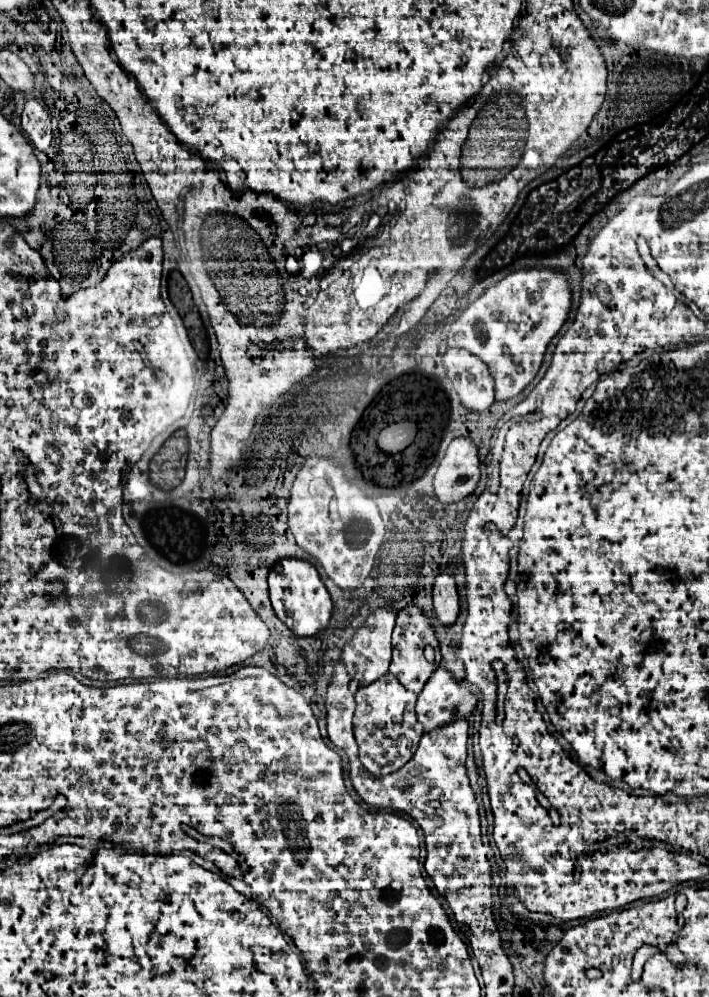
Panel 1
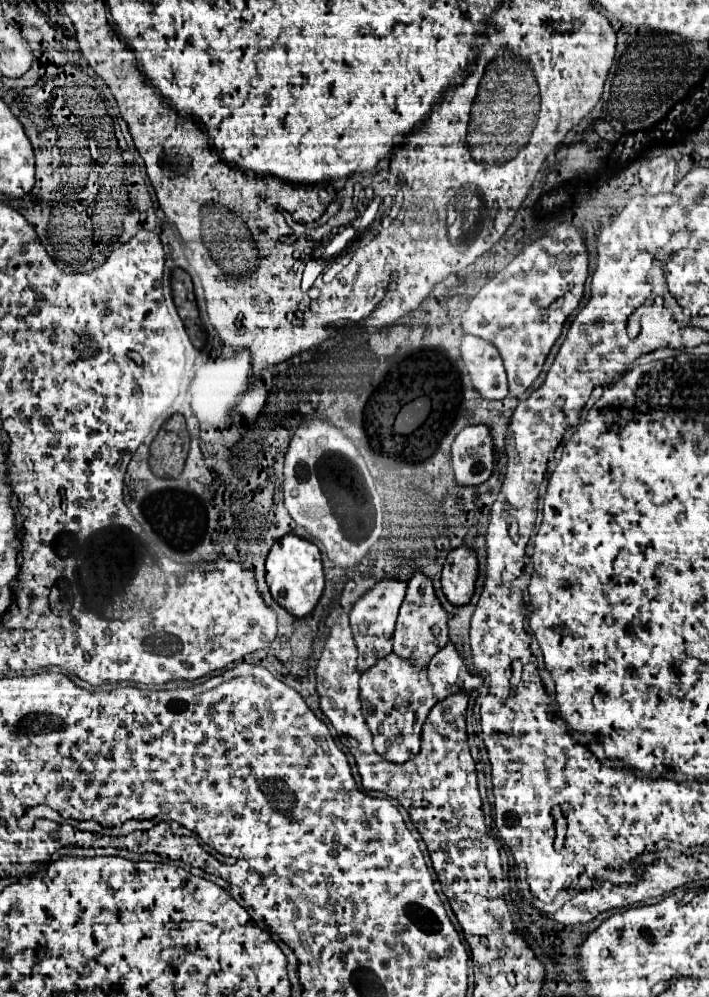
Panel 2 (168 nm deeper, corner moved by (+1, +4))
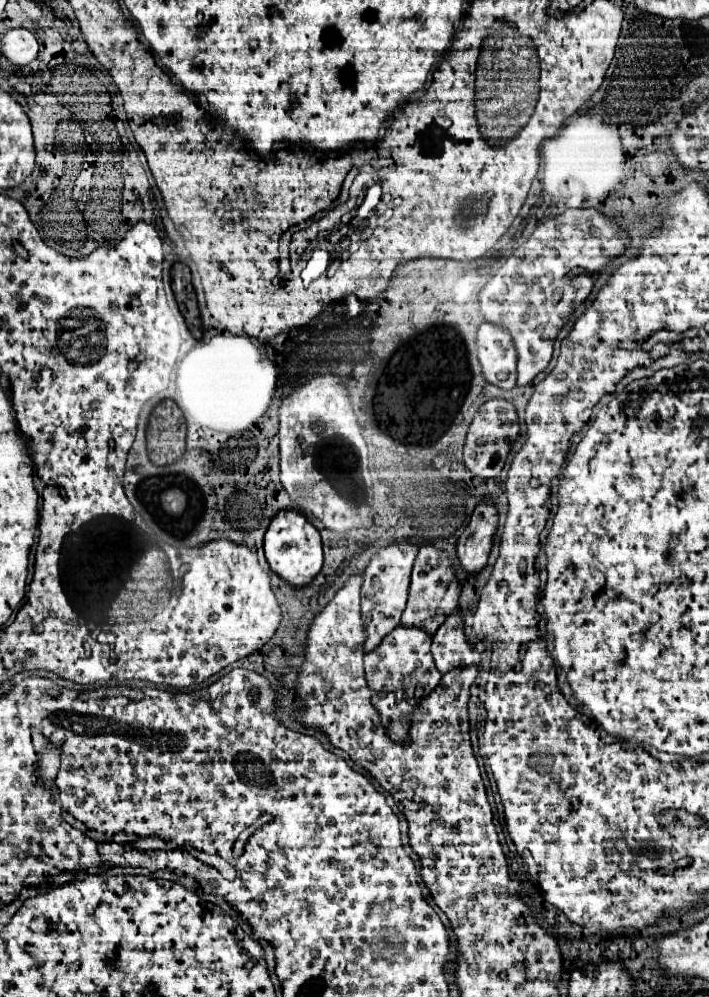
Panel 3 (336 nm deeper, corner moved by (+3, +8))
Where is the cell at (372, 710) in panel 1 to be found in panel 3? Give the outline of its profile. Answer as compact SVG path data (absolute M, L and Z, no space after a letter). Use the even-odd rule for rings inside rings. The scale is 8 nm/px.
M396 626L390 634L382 638L382 642L364 656L364 668L368 686L372 690L372 704L384 718L384 726L388 726L390 736L396 742L408 738L408 714L418 706L424 694L430 694L442 674L438 672L432 654L430 654L432 634L416 628L416 626Z

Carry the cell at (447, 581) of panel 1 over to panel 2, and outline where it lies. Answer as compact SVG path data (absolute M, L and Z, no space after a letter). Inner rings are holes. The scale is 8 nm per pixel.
M468 546L454 548L442 568L442 592L452 606L464 606L474 594L478 562Z

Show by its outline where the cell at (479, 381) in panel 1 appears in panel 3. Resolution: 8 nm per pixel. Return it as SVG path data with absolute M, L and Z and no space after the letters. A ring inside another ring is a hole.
M484 322L478 330L478 358L490 384L512 390L516 386L516 346L506 328Z

